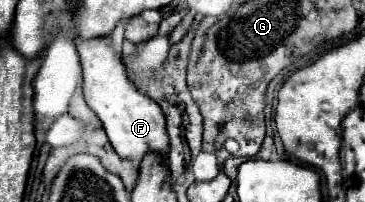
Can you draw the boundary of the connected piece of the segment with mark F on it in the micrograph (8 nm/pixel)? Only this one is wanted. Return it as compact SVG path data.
M111 38L105 40L77 40L77 52L81 56L83 66L83 92L89 108L101 120L111 146L123 158L133 162L135 166L141 164L143 156L159 154L163 162L169 156L169 134L165 126L165 116L153 100L139 94L137 88L129 82L121 56L113 52Z

